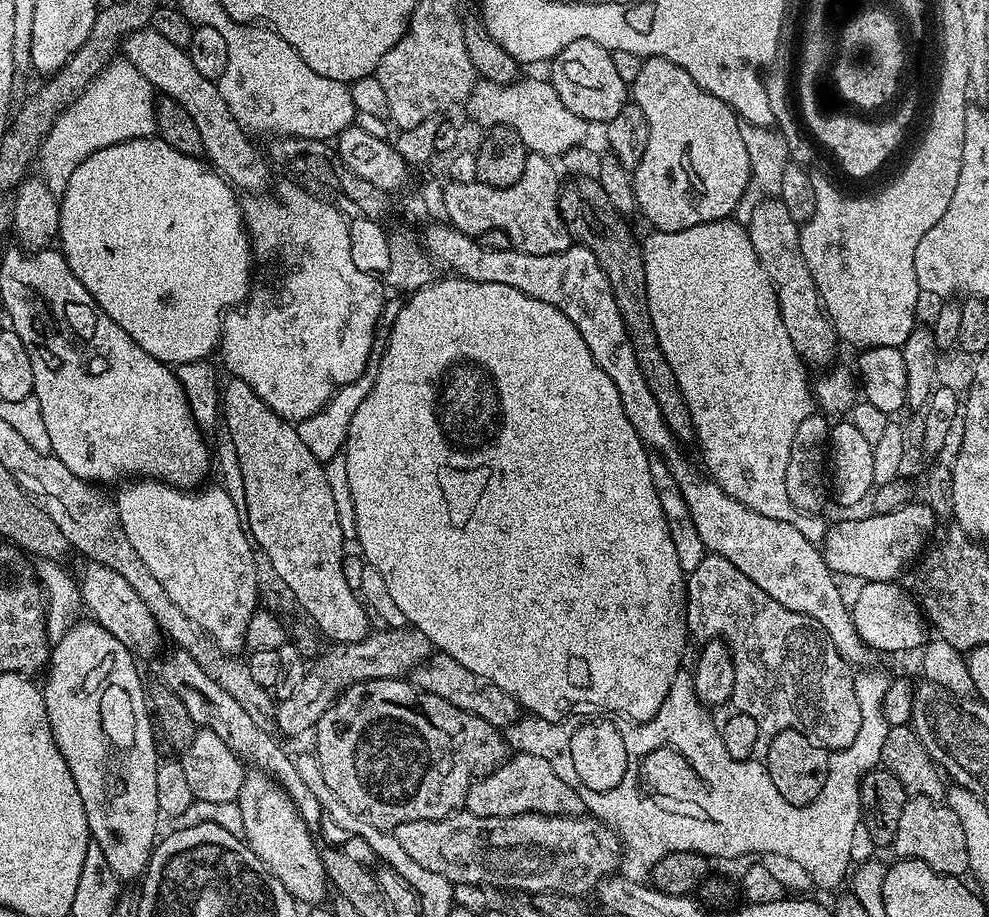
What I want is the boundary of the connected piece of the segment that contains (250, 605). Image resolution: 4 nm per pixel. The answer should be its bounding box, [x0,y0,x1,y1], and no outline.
[114,478,260,653]

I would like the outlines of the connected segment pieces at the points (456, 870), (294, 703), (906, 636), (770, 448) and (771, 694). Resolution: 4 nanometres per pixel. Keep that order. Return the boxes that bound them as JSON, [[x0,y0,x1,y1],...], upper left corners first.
[[394,810,622,897],[275,626,433,736],[850,581,930,652],[642,218,826,546],[686,554,862,750]]

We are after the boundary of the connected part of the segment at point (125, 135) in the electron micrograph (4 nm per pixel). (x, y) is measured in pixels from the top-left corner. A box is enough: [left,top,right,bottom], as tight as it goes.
[38,58,158,198]

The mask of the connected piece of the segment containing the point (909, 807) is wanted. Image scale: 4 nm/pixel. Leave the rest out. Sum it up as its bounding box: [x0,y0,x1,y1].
[891,796,969,877]

